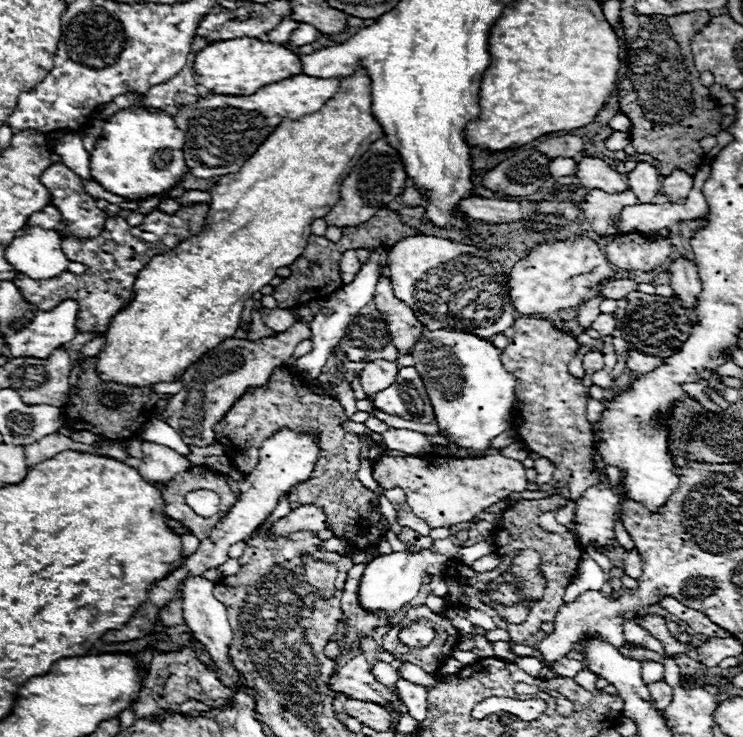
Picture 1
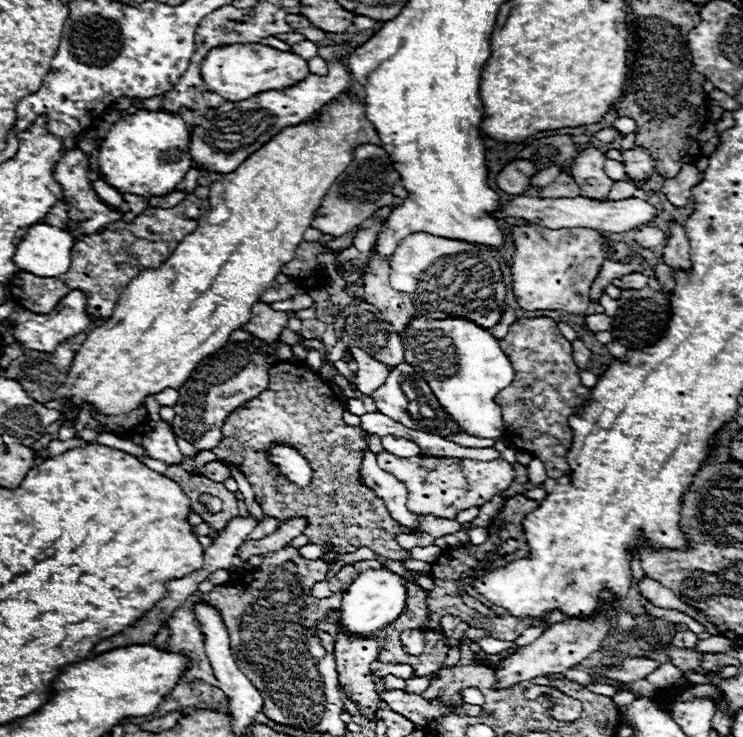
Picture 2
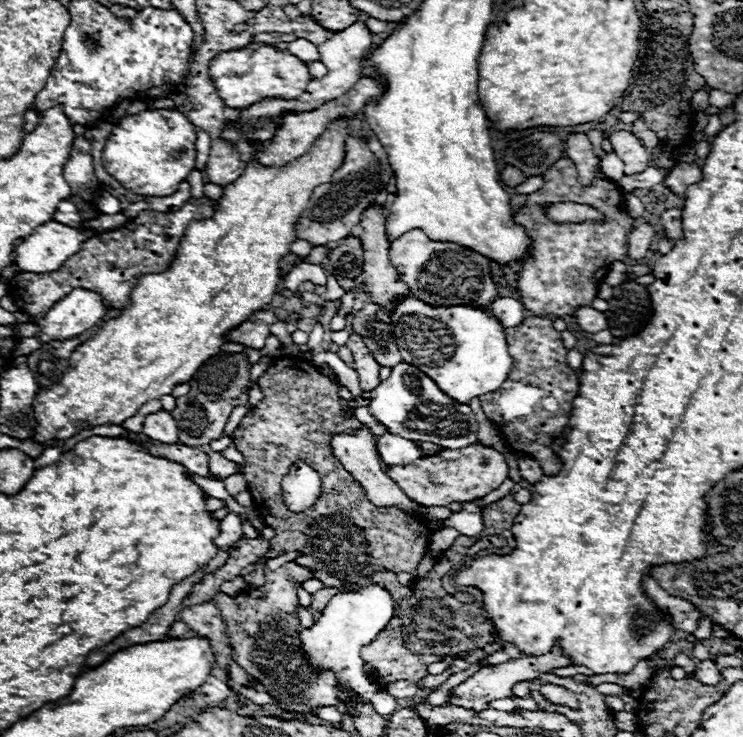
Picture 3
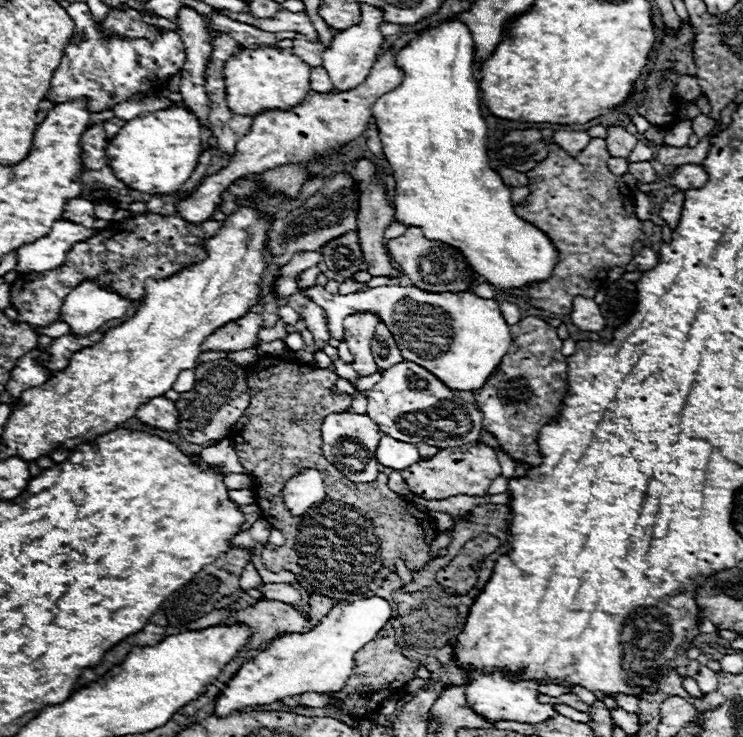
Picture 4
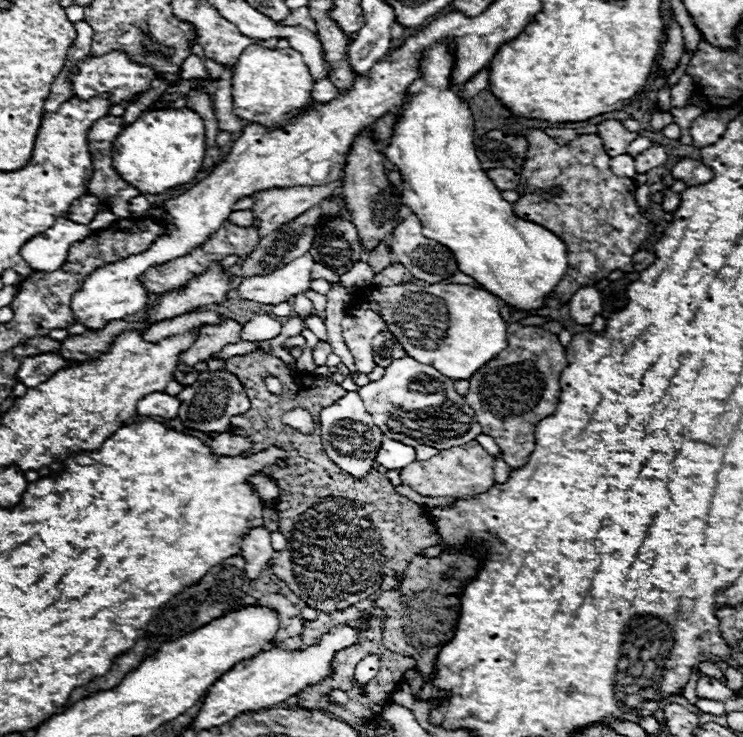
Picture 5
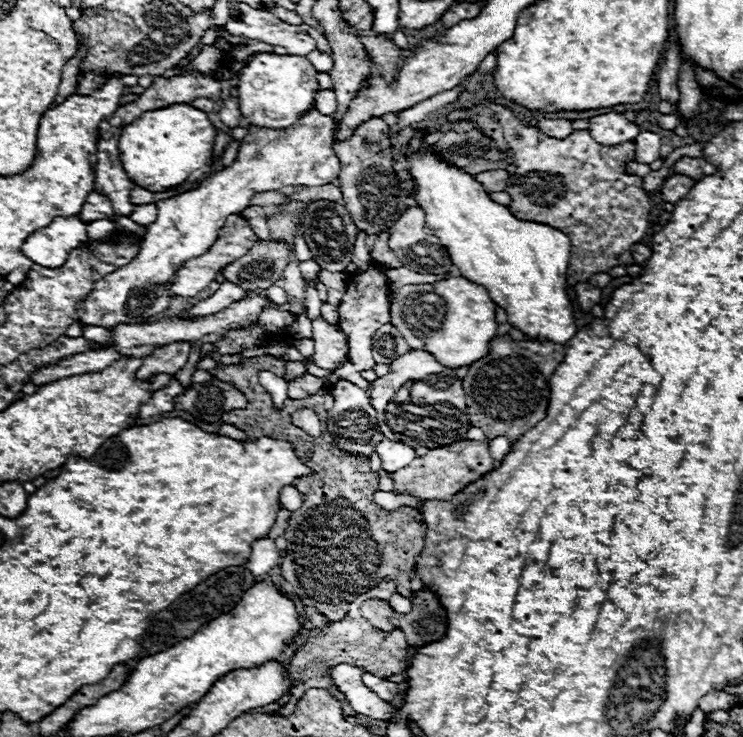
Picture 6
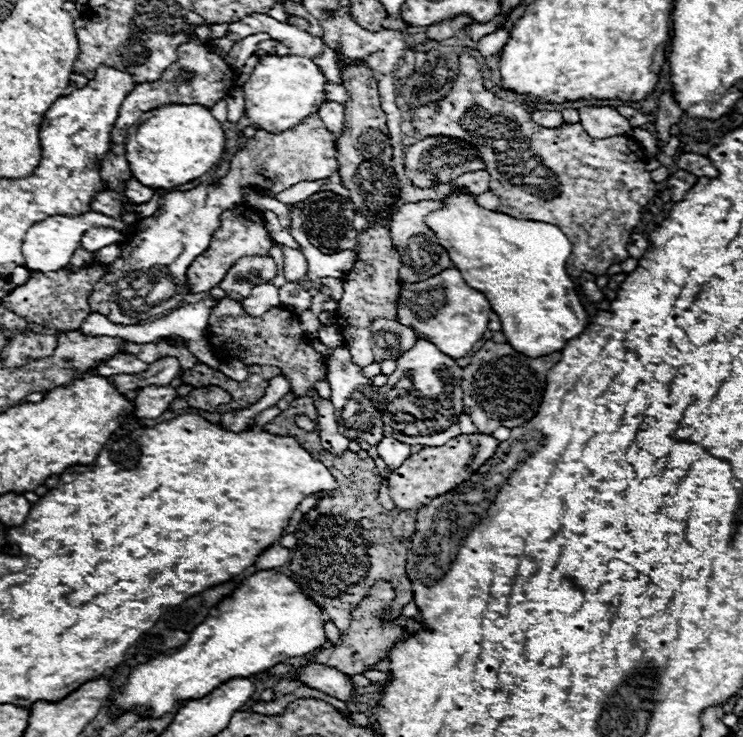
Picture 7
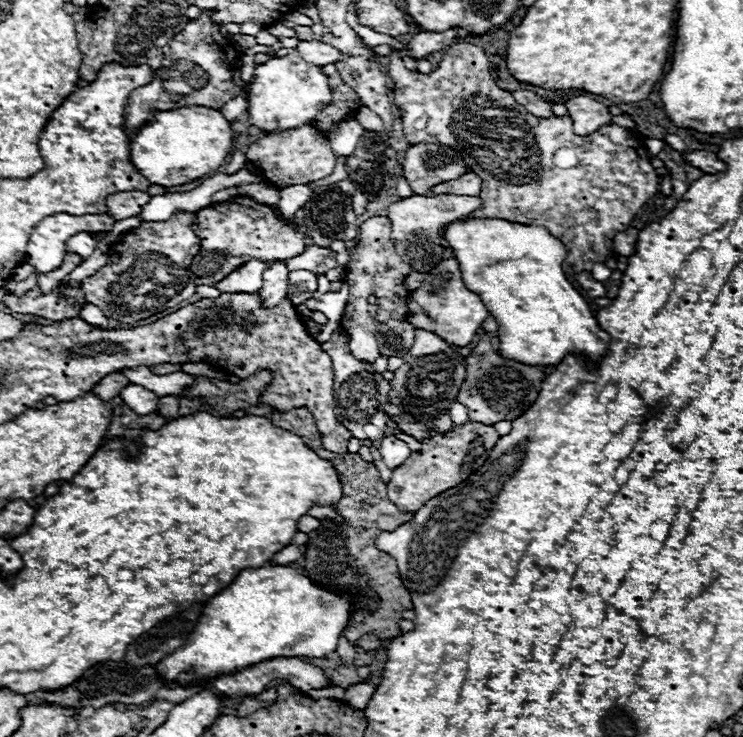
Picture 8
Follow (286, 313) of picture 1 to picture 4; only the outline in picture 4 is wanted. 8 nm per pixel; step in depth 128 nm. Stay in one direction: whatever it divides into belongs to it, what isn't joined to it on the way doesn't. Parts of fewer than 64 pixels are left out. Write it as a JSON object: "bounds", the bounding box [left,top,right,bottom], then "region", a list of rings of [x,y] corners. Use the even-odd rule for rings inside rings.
{"bounds":[200,314,262,352],"region":[[[246,314],[230,324],[214,330],[200,346],[202,352],[236,352],[246,350],[256,344],[256,334],[262,328],[262,318],[258,314]]]}

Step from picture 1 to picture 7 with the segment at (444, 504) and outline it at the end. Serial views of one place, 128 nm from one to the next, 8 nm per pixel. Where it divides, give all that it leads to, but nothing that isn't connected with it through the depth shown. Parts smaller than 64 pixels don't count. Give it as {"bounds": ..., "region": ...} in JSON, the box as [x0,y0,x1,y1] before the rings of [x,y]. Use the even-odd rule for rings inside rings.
{"bounds":[388,434,498,510],"region":[[[460,434],[444,446],[428,446],[418,454],[412,454],[400,468],[392,470],[388,490],[396,508],[400,510],[418,510],[428,504],[434,496],[446,494],[456,488],[460,482],[468,480],[496,450],[498,440],[492,434]]]}

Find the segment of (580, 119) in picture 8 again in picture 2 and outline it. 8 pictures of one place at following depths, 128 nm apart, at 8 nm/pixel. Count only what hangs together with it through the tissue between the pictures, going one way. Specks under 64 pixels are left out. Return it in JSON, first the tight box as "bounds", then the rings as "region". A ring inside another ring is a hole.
{"bounds":[622,146,654,180],"region":[[[638,146],[630,148],[630,150],[622,150],[622,158],[624,158],[626,176],[630,176],[634,180],[640,180],[654,172],[654,160]]]}

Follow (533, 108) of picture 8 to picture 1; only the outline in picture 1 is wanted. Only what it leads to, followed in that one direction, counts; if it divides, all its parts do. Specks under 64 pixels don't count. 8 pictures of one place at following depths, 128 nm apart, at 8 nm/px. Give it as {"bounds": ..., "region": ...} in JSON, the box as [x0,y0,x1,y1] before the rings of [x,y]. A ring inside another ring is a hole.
{"bounds":[576,156,628,192],"region":[[[584,156],[576,166],[576,178],[582,188],[598,188],[604,192],[624,192],[628,186],[624,176],[614,172],[602,158]]]}

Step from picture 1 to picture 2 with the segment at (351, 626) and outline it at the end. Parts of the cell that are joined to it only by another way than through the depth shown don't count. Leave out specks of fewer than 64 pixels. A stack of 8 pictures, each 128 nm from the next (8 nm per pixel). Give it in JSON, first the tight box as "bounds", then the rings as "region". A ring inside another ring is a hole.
{"bounds":[334,632,380,720],"region":[[[338,632],[336,634],[334,656],[336,656],[336,670],[338,670],[338,680],[340,680],[342,692],[358,706],[360,714],[366,720],[374,720],[374,714],[380,708],[380,698],[376,694],[374,676],[370,674],[370,662],[374,662],[376,656],[378,656],[376,636],[370,636],[370,638],[358,638],[358,636],[354,636],[354,638],[350,638],[344,632]]]}

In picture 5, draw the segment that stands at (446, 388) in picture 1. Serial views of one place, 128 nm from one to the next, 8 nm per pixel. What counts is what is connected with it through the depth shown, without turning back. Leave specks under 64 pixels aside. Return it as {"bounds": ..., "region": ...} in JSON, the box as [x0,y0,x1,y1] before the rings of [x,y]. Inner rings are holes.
{"bounds":[238,252,508,380],"region":[[[306,252],[304,256],[292,260],[286,268],[276,270],[280,272],[280,276],[274,276],[276,272],[272,272],[268,276],[246,278],[238,286],[238,296],[242,300],[252,300],[260,304],[278,304],[282,300],[288,302],[292,296],[310,290],[311,267],[314,263],[314,258]],[[406,284],[406,286],[380,286],[374,290],[370,306],[382,314],[388,330],[398,336],[398,342],[406,350],[408,356],[422,364],[430,364],[440,370],[444,376],[452,380],[468,380],[486,360],[498,356],[508,340],[506,340],[506,322],[502,320],[498,308],[500,300],[484,288],[474,288],[466,284]]]}

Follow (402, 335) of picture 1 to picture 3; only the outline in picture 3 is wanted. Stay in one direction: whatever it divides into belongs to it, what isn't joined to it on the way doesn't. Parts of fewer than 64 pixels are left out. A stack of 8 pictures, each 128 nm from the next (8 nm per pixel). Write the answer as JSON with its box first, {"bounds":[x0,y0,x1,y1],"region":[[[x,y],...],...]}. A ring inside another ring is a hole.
{"bounds":[360,204,410,312],"region":[[[372,204],[366,208],[366,212],[362,212],[362,220],[360,220],[360,242],[364,248],[364,274],[362,274],[362,286],[370,290],[370,300],[380,304],[382,308],[386,308],[388,312],[394,308],[394,300],[398,296],[408,296],[410,290],[408,286],[400,280],[400,274],[396,272],[396,268],[390,264],[388,260],[388,238],[386,238],[386,208],[380,204]]]}

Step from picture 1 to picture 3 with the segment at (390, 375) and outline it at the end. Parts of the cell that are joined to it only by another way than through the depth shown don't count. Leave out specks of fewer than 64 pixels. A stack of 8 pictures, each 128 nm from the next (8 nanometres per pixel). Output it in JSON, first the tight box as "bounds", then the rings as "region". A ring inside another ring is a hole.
{"bounds":[346,332,380,392],"region":[[[352,332],[346,346],[350,348],[352,356],[354,356],[354,366],[356,366],[356,372],[358,372],[358,378],[360,378],[360,386],[362,390],[370,392],[374,390],[380,380],[378,380],[378,370],[380,370],[380,364],[374,360],[372,352],[366,348],[366,344],[362,342],[362,336]]]}

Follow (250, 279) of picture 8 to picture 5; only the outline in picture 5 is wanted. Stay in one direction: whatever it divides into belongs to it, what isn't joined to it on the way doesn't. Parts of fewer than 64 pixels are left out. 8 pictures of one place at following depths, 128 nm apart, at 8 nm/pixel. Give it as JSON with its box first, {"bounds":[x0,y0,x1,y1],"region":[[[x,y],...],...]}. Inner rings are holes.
{"bounds":[240,202,346,278],"region":[[[322,202],[318,208],[312,208],[310,212],[304,212],[302,216],[298,216],[298,220],[292,220],[290,224],[284,224],[282,228],[278,228],[276,232],[272,232],[270,236],[264,236],[256,248],[248,254],[248,258],[244,260],[242,268],[240,268],[240,276],[242,278],[252,278],[252,276],[264,276],[264,274],[270,274],[274,270],[280,270],[284,268],[286,264],[290,264],[294,258],[306,254],[310,248],[312,248],[312,240],[314,240],[314,232],[316,232],[316,226],[320,224],[320,216],[332,216],[332,214],[346,214],[346,208],[344,208],[344,202],[342,206],[336,206],[332,202]]]}

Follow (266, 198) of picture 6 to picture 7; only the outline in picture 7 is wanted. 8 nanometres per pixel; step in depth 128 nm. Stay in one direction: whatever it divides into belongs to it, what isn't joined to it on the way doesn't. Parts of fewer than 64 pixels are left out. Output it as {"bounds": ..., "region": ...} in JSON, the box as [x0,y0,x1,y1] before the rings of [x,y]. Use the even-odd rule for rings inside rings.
{"bounds":[272,180,328,204],"region":[[[306,180],[306,182],[300,182],[284,192],[278,192],[278,194],[272,194],[276,200],[284,202],[284,204],[292,204],[292,202],[302,202],[306,200],[308,196],[312,196],[314,192],[318,192],[322,188],[322,184],[326,184],[328,180]]]}

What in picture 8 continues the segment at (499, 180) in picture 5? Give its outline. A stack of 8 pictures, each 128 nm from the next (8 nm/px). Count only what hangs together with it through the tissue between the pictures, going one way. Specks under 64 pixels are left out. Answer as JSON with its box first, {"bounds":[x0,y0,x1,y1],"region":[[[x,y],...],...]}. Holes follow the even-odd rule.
{"bounds":[432,172,480,196],"region":[[[472,172],[432,186],[434,194],[458,194],[458,196],[478,196],[480,194],[480,178]]]}

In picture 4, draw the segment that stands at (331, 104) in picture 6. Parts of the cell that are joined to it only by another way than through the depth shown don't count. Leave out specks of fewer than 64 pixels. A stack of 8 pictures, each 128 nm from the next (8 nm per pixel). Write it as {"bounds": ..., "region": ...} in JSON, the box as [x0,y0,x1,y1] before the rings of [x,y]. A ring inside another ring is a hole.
{"bounds":[310,66,333,94],"region":[[[321,66],[318,68],[311,68],[310,72],[310,86],[314,92],[318,94],[326,94],[333,88],[328,72]]]}

